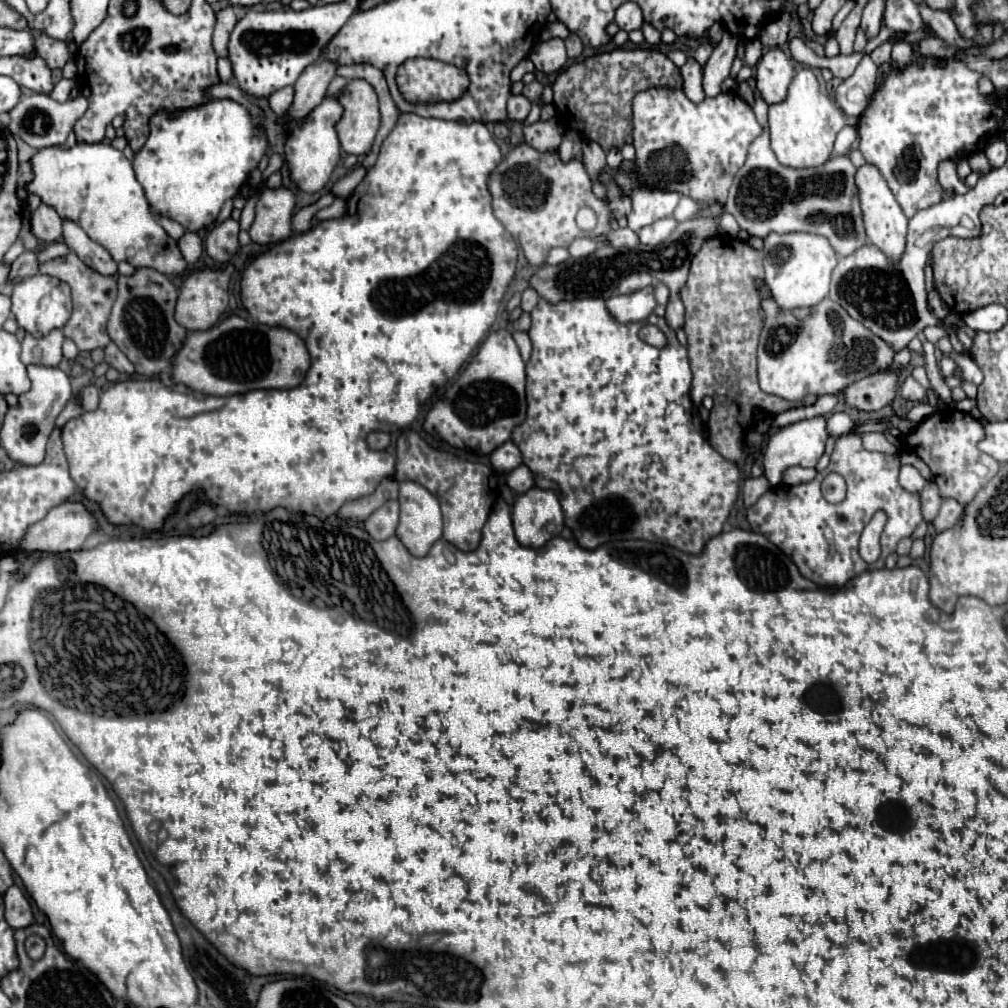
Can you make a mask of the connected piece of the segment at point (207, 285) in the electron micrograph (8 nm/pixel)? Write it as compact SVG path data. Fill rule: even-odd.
M194 271L180 287L176 319L188 331L210 329L228 307L228 275L222 271Z

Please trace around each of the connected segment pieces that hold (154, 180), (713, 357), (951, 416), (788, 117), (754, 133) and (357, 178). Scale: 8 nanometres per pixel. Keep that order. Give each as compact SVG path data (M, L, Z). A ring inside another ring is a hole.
M210 99L202 107L190 107L186 111L160 109L150 117L150 137L136 153L134 171L136 179L144 187L148 203L154 213L172 217L188 231L212 227L224 201L238 195L242 183L254 171L268 151L268 137L262 125L254 125L250 111L232 99Z
M728 235L710 237L700 251L694 255L690 265L690 275L686 285L680 289L680 299L686 307L686 323L684 331L688 335L688 357L690 367L694 373L692 381L692 399L702 401L706 395L714 399L714 407L710 411L710 445L728 461L740 463L744 461L742 453L742 435L752 429L754 417L760 415L778 415L788 409L796 407L808 407L818 401L818 395L808 395L806 399L798 403L790 403L788 399L764 393L756 379L756 349L758 349L758 337L764 325L764 317L760 315L760 301L768 299L770 289L764 283L764 267L762 267L762 251L754 249L742 239L734 239Z
M942 409L926 417L910 435L906 435L904 445L930 467L934 483L940 487L940 495L944 499L954 497L966 505L998 473L1000 465L996 459L978 449L982 435L984 427L972 415L958 409Z
M802 69L794 75L788 95L782 103L774 103L768 109L768 129L770 129L770 145L776 153L778 161L786 167L802 169L802 167L820 167L824 165L834 147L834 139L838 131L846 125L846 117L842 109L838 109L828 95L820 91L818 79L810 69Z
M652 87L634 95L634 163L622 161L622 169L626 175L634 177L638 183L648 185L650 189L676 191L682 195L690 195L690 199L698 201L702 207L712 203L726 203L728 189L736 171L744 165L750 143L762 135L762 125L756 121L752 107L734 93L720 93L716 97L706 97L702 103L692 103L684 91L668 89L668 87Z
M362 166L355 167L349 174L339 179L332 188L335 197L347 199L366 175Z

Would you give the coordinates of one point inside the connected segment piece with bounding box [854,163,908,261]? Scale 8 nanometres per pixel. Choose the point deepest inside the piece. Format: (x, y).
(886, 225)

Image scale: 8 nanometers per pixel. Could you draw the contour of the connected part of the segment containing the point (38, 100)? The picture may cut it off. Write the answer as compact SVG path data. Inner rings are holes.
M34 93L30 97L22 97L20 103L10 111L10 133L14 137L20 137L34 149L42 147L52 147L52 145L64 145L68 133L74 129L74 123L86 113L88 101L84 97L74 97L68 99L66 103L54 101L50 95Z

